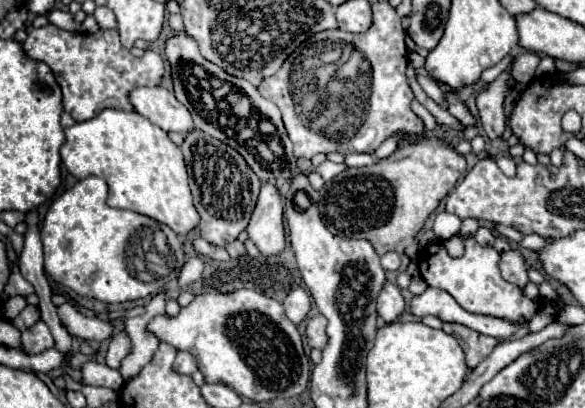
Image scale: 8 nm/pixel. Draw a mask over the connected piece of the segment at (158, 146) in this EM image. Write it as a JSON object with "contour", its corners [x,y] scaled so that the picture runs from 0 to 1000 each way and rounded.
{"contour":[[[178,267],[171,282],[161,292],[126,301],[123,311],[109,316],[113,326],[113,350],[103,365],[106,400],[113,414],[130,434],[144,439],[154,429],[174,434],[185,449],[188,478],[185,478],[185,502],[195,512],[222,512],[239,527],[250,527],[270,547],[287,551],[297,571],[304,576],[321,576],[332,556],[342,547],[342,527],[328,498],[328,473],[321,458],[321,414],[311,385],[311,370],[304,355],[297,355],[287,336],[284,321],[277,321],[270,306],[256,301],[236,277],[215,277],[202,267]]]}

